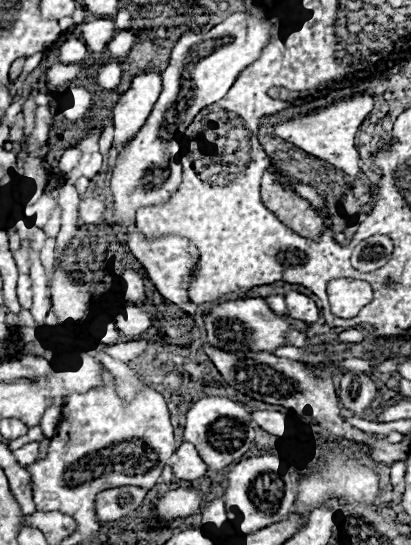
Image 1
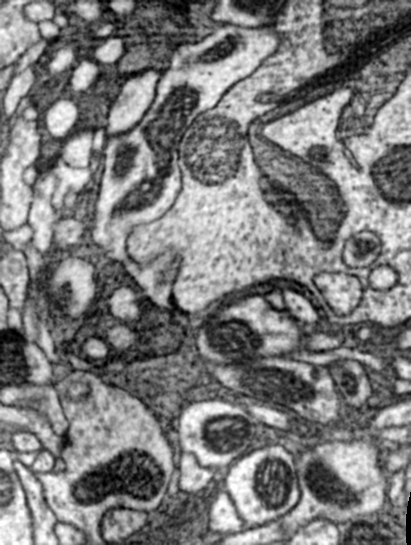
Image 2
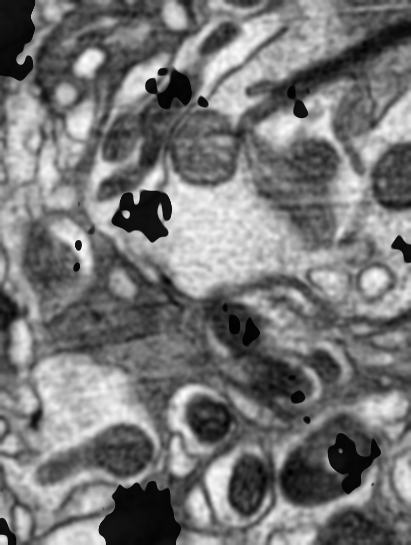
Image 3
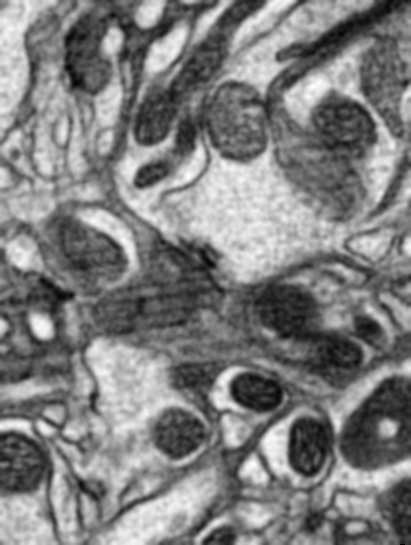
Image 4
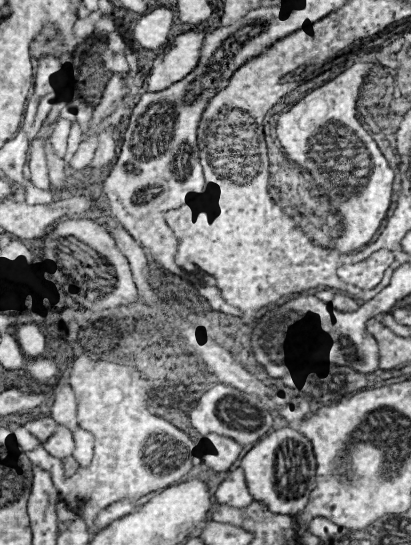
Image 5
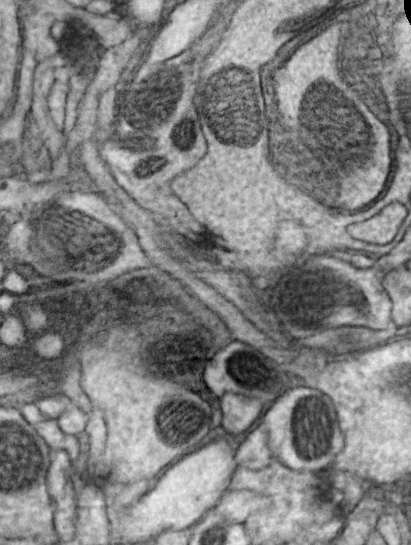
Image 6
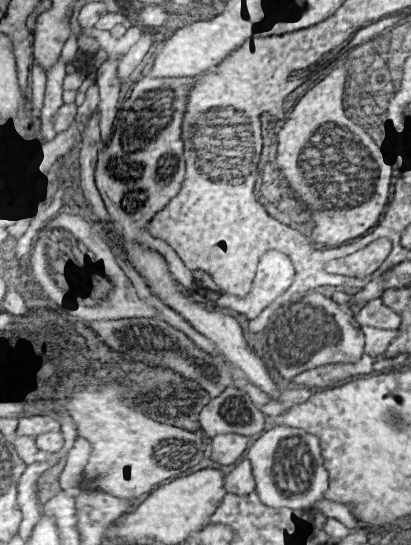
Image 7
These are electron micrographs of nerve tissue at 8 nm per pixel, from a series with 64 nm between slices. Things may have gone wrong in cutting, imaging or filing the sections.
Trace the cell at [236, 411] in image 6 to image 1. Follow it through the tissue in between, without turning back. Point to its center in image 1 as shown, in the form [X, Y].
[187, 467]

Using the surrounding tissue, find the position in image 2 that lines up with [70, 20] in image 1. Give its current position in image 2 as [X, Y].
[52, 30]

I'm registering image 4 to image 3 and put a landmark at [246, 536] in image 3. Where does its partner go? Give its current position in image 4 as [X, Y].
[309, 498]

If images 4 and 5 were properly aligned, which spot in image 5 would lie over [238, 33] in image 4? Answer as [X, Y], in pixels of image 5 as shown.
[241, 56]

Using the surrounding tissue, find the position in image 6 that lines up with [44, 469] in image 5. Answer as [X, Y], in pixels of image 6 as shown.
[58, 445]

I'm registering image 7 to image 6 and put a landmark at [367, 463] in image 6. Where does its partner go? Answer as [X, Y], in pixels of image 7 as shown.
[353, 504]

